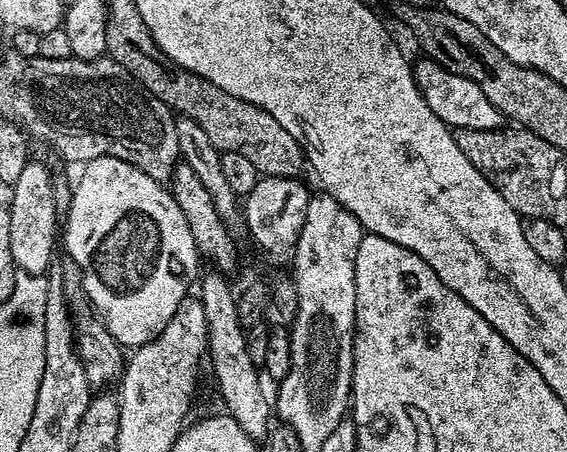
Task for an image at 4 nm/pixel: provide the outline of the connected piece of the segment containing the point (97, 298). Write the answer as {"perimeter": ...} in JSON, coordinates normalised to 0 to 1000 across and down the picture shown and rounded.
{"perimeter":[[[175,345],[148,361],[141,376],[136,412],[132,403],[127,414],[129,440],[113,476],[115,487],[111,482],[113,560],[129,571],[132,584],[139,584],[143,626],[157,670],[201,752],[213,759],[215,768],[240,770],[277,748],[280,735],[295,726],[302,699],[309,699],[309,681],[316,681],[316,673],[335,648],[333,631],[339,624],[342,631],[351,606],[347,542],[305,431],[286,405],[275,403],[245,372],[203,345]]]}

